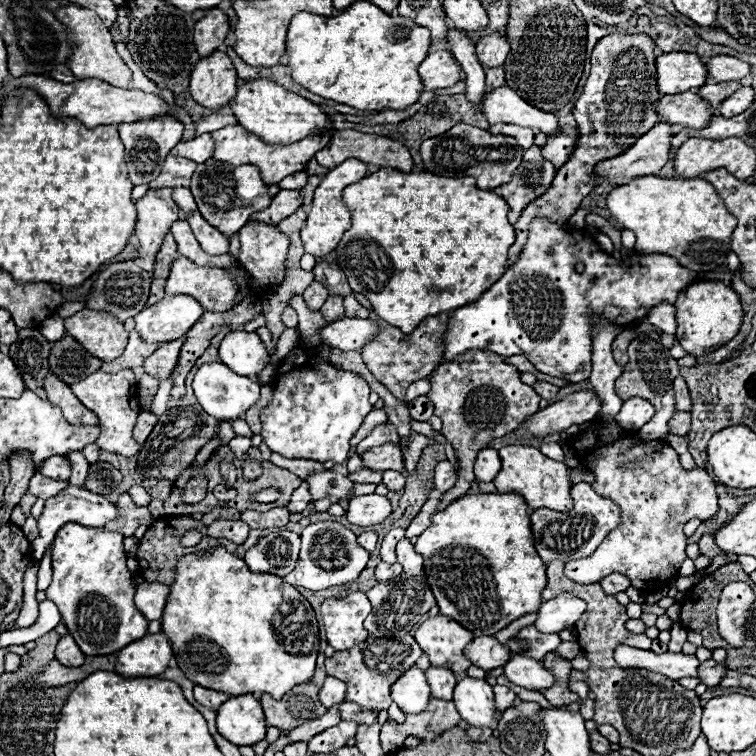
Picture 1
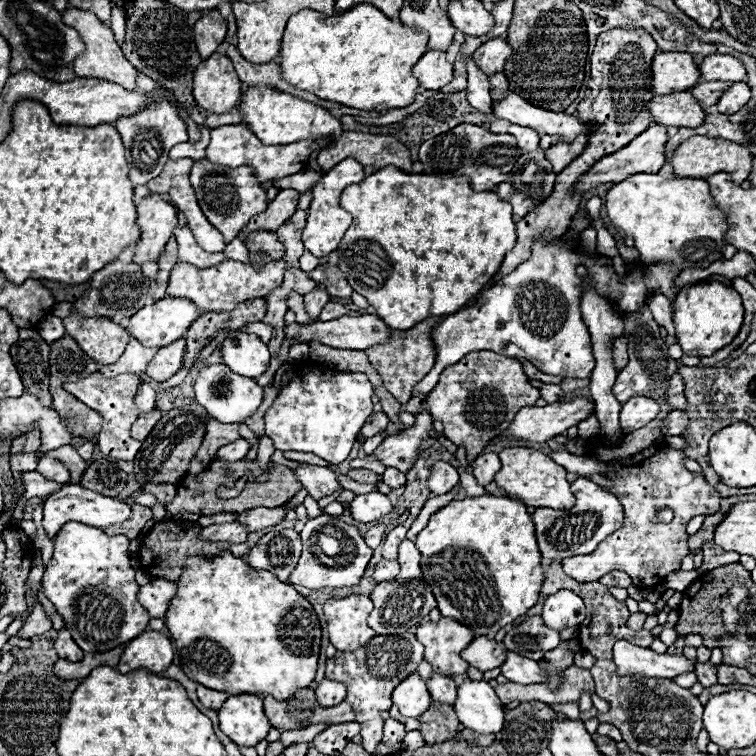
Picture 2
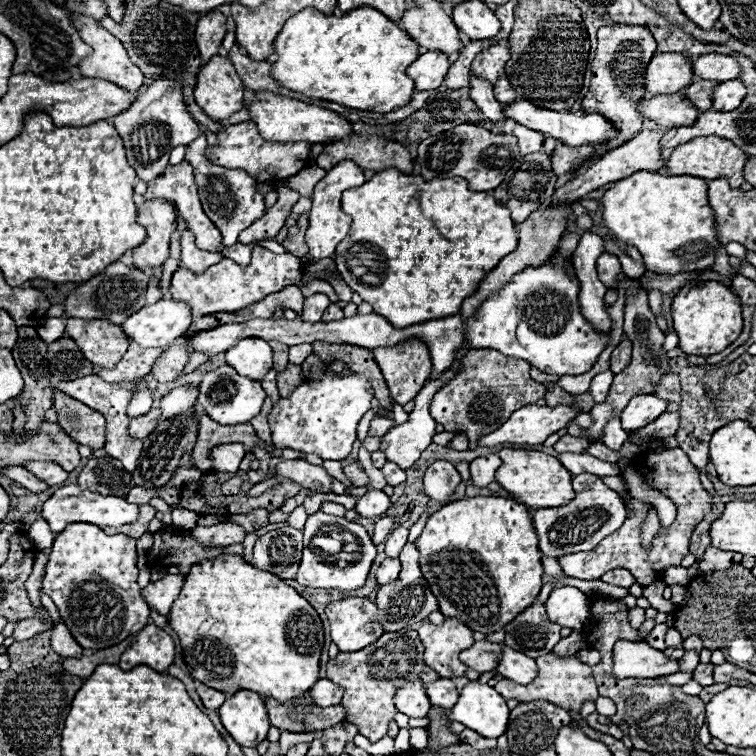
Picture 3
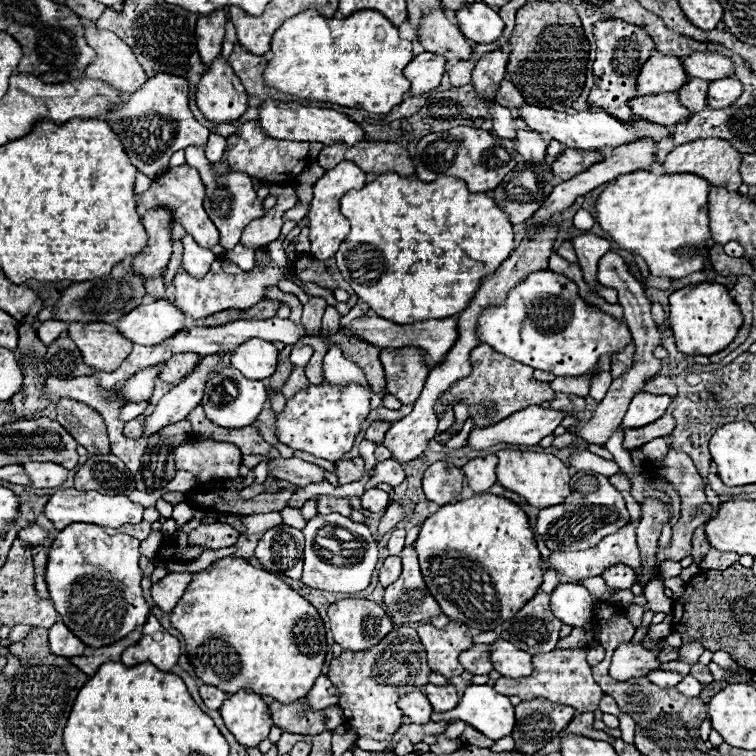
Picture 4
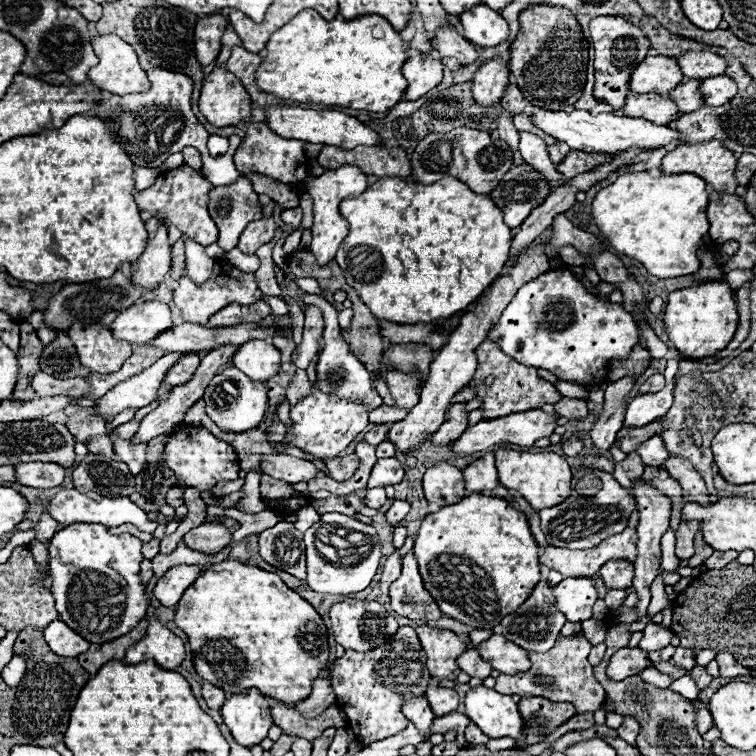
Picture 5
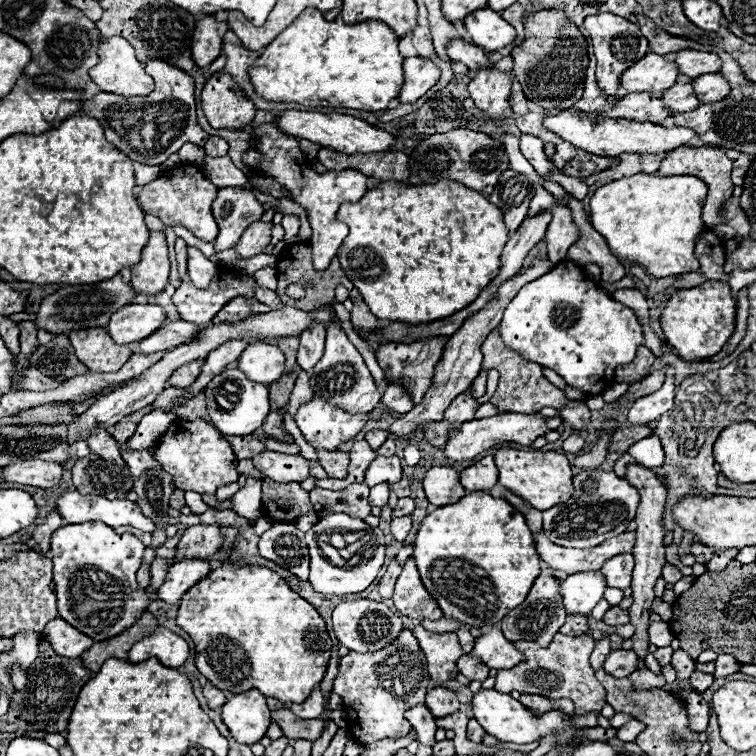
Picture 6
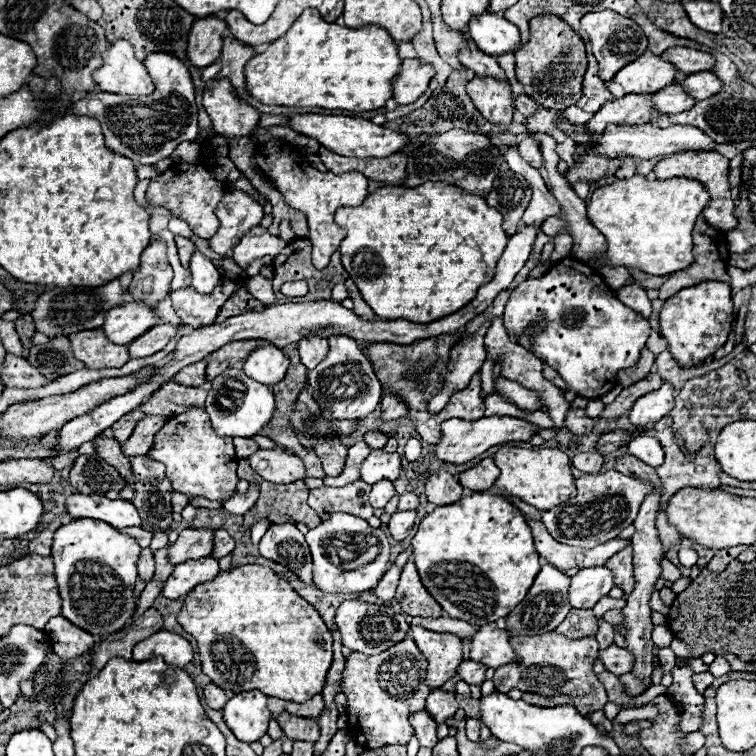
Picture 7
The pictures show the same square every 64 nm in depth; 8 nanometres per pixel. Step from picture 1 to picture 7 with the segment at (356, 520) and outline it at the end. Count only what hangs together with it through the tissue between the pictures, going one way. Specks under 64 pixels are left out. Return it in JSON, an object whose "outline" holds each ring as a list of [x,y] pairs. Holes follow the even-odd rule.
{"outline":[[[382,480],[382,482],[376,482],[372,484],[372,492],[370,492],[370,504],[374,508],[384,508],[386,502],[396,494],[394,486],[390,480]]]}

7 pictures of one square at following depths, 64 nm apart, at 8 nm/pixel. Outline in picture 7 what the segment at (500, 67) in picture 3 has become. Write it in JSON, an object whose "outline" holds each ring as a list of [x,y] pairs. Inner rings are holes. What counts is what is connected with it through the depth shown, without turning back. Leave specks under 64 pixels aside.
{"outline":[[[474,76],[468,82],[466,92],[488,122],[502,126],[512,122],[514,106],[512,106],[510,82],[492,76]]]}

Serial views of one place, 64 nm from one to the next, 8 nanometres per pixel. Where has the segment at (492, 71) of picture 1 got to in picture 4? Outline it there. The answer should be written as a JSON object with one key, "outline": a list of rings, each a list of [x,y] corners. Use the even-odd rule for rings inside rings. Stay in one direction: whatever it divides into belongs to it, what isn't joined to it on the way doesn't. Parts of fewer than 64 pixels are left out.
{"outline":[[[502,80],[500,82],[500,88],[496,92],[496,102],[500,102],[500,106],[506,106],[510,110],[516,110],[524,104],[524,98],[520,96],[520,92],[514,88],[512,82],[508,80]]]}

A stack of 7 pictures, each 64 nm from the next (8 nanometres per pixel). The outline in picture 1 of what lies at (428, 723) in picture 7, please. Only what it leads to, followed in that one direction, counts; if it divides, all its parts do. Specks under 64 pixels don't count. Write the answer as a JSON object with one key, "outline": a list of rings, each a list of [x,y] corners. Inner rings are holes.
{"outline":[[[418,666],[408,668],[392,684],[392,698],[408,714],[422,712],[430,700],[430,688],[426,684],[424,672]]]}

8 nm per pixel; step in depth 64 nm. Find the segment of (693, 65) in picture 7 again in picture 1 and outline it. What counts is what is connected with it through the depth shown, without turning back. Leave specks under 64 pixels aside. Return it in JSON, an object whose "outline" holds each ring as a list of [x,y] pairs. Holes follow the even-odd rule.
{"outline":[[[712,56],[706,62],[708,68],[708,82],[724,82],[724,80],[742,80],[744,76],[748,76],[750,64],[744,60],[738,60],[734,56]]]}

